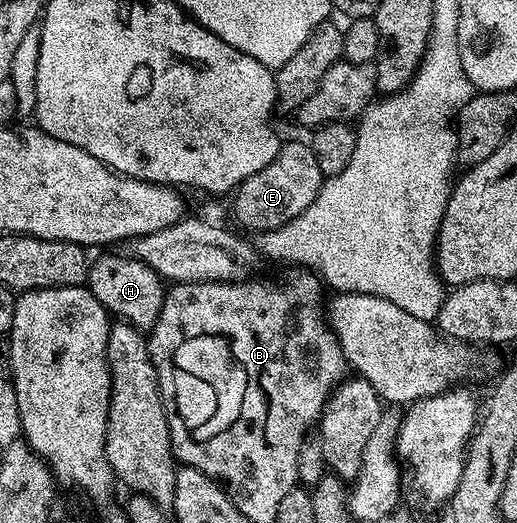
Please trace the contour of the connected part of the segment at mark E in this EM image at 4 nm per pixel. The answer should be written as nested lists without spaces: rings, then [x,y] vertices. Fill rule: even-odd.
[[[285,142],[279,153],[266,165],[266,169],[258,169],[254,177],[241,183],[234,192],[236,200],[232,203],[232,211],[236,219],[245,227],[245,232],[259,233],[273,231],[286,225],[298,213],[302,213],[318,197],[320,186],[326,176],[318,169],[318,161],[314,157],[311,146],[304,143]],[[248,230],[248,231],[247,231]]]

